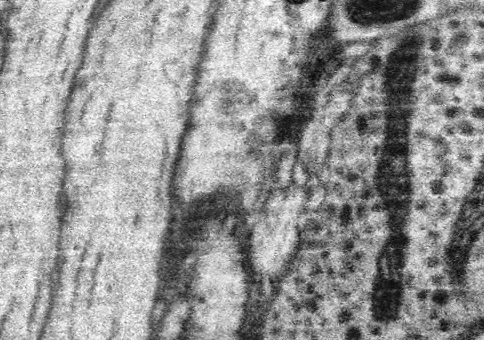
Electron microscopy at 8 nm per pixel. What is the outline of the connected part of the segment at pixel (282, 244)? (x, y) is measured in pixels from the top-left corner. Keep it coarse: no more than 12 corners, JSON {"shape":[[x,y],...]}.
{"shape":[[274,184],[249,228],[254,282],[277,281],[300,244],[306,184]]}

